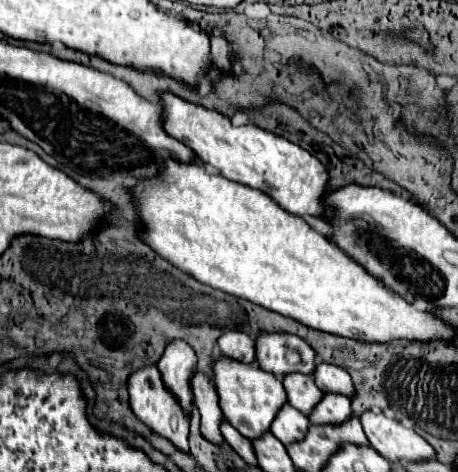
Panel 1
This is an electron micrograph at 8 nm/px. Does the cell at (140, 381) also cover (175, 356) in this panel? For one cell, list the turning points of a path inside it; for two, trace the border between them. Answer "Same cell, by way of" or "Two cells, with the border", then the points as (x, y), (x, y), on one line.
Two cells, with the border (156, 366), (159, 369), (164, 387), (175, 397), (176, 403), (179, 403), (180, 411), (186, 417), (190, 417)

